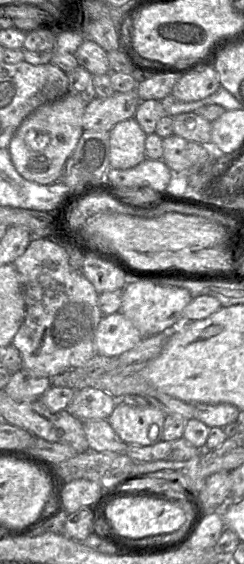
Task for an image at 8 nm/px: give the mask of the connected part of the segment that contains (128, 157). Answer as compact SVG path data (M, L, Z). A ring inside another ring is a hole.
M134 117L117 123L109 131L110 168L130 169L146 159L146 137Z

